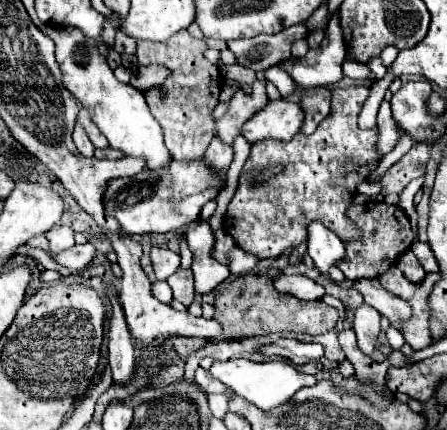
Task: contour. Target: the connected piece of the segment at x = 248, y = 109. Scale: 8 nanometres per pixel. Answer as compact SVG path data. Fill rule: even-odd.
M255 79L251 83L251 93L237 91L233 95L227 113L215 121L215 135L223 143L233 145L235 137L241 135L243 125L265 105L265 83L265 79Z

